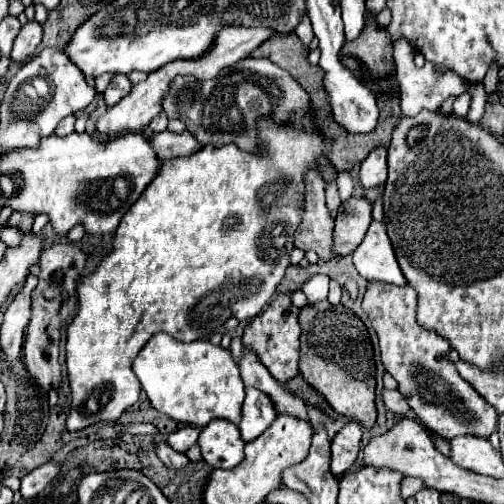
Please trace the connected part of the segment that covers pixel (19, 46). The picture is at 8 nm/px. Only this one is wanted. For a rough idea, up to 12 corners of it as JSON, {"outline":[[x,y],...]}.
{"outline":[[37,21],[23,25],[11,61],[25,63],[41,43]]}

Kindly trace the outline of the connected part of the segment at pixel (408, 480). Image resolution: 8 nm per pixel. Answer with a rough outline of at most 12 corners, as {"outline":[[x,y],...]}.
{"outline":[[405,477],[401,497],[407,499],[421,491],[425,483],[417,477]]}

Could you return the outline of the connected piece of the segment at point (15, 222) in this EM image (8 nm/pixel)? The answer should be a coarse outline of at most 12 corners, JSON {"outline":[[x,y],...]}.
{"outline":[[13,211],[8,226],[31,231],[35,215]]}

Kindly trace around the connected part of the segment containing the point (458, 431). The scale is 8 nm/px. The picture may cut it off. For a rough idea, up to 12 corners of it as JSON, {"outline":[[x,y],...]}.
{"outline":[[369,281],[381,363],[427,429],[487,439],[497,411],[417,323],[413,287]]}

